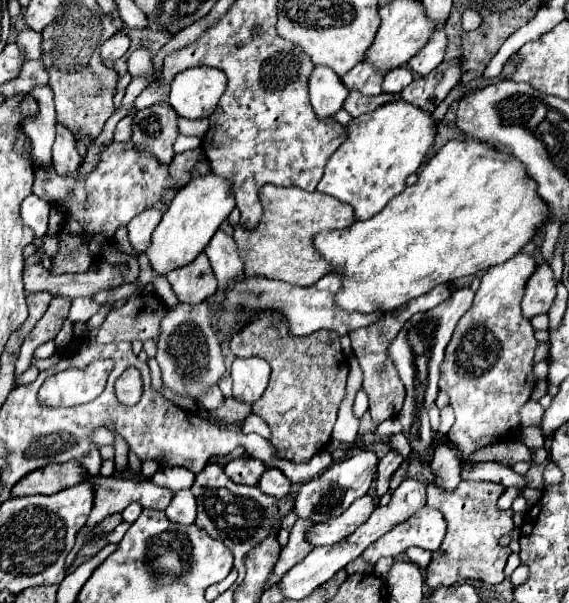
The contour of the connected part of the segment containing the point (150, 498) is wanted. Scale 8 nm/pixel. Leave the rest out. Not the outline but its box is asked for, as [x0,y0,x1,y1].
[84,476,174,544]

